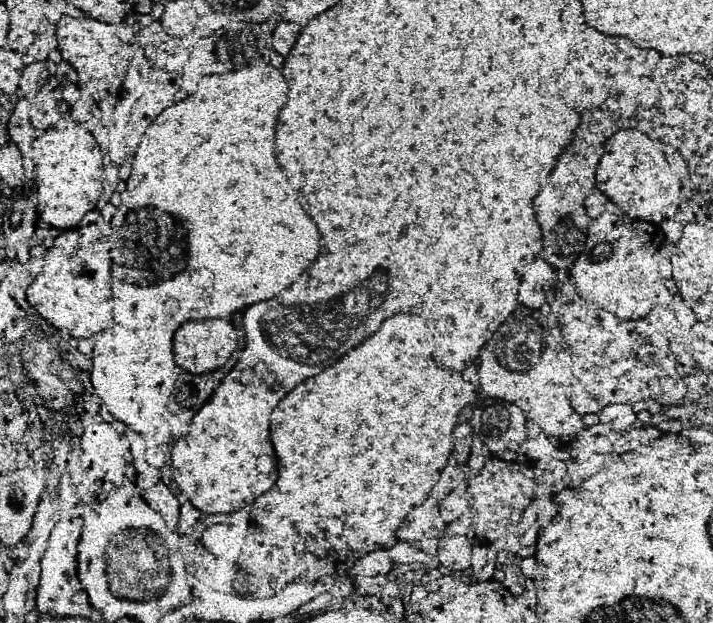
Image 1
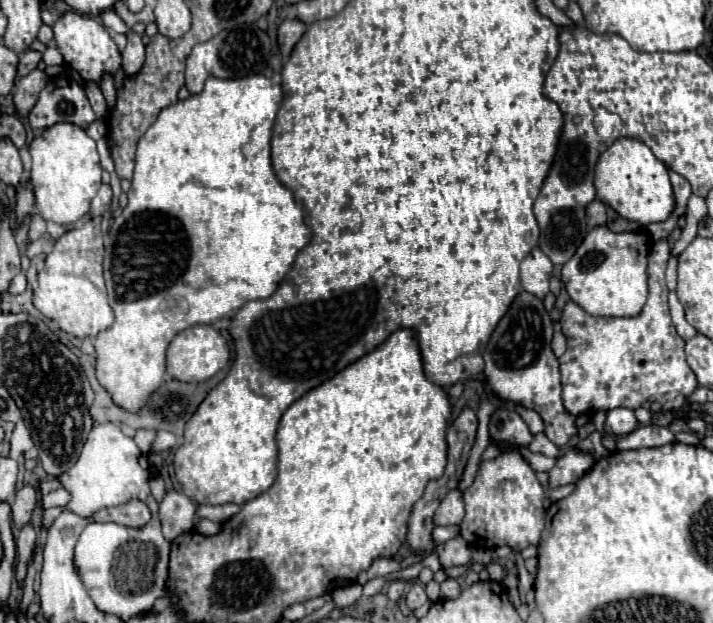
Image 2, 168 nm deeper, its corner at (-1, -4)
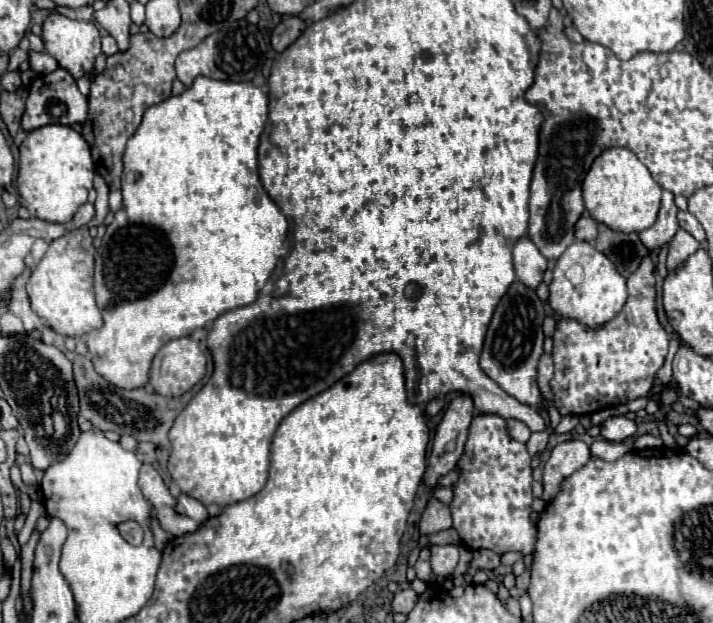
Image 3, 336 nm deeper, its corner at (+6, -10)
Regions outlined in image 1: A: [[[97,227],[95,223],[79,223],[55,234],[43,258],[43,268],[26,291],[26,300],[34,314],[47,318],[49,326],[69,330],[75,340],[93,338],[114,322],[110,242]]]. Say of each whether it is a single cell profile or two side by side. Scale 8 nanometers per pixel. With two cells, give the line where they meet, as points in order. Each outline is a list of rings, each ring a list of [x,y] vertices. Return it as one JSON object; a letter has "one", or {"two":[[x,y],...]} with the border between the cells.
{"A":"one"}

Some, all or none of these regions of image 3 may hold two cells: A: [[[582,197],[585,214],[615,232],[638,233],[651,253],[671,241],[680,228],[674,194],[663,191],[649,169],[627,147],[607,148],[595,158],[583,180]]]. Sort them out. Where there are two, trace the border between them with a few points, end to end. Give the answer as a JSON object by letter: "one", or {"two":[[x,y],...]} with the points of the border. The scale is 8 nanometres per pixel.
{"A":{"two":[[664,191],[661,194],[654,222],[639,234]]}}

